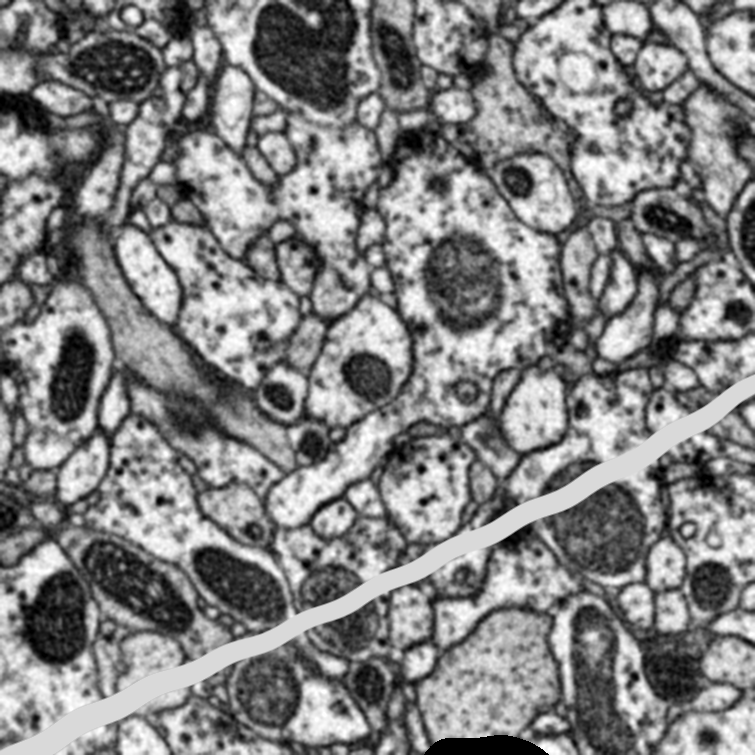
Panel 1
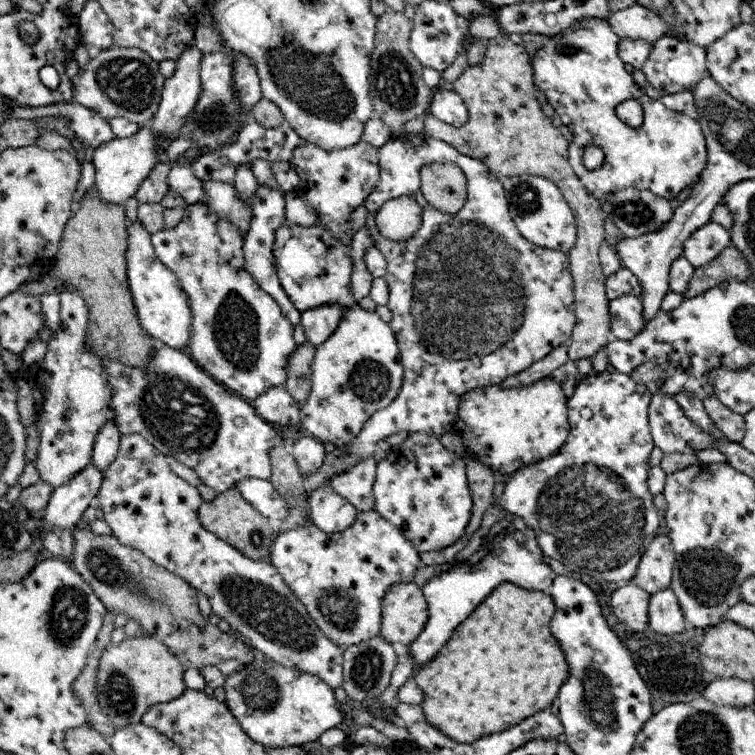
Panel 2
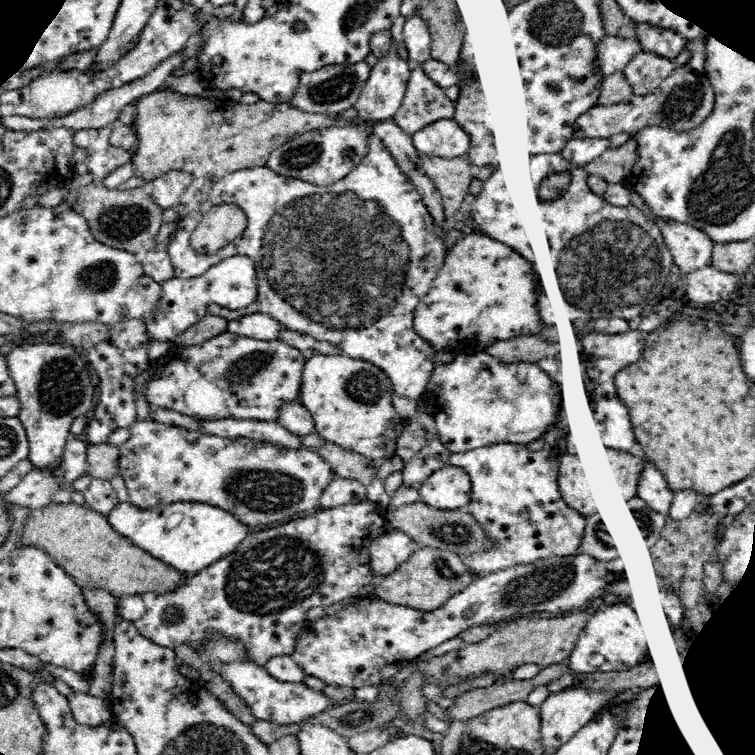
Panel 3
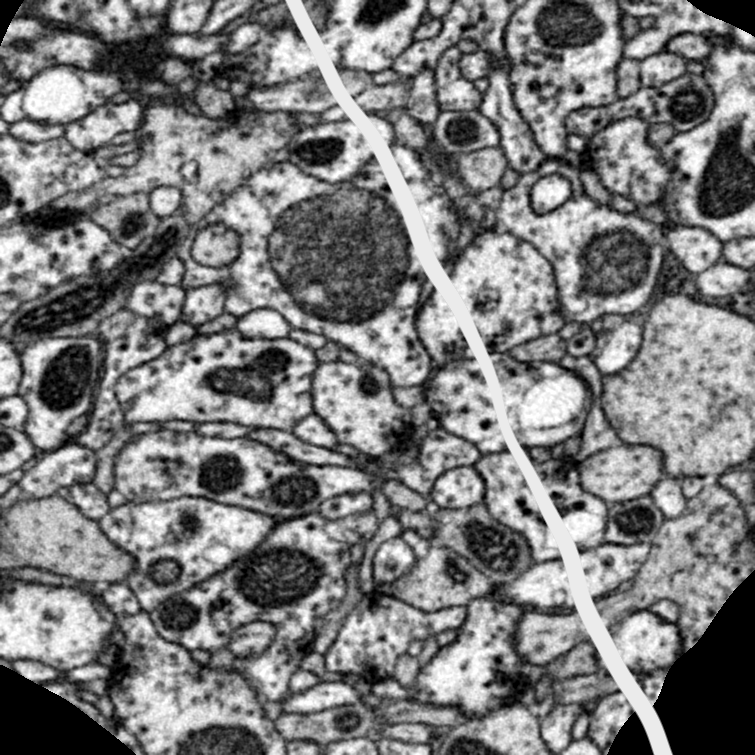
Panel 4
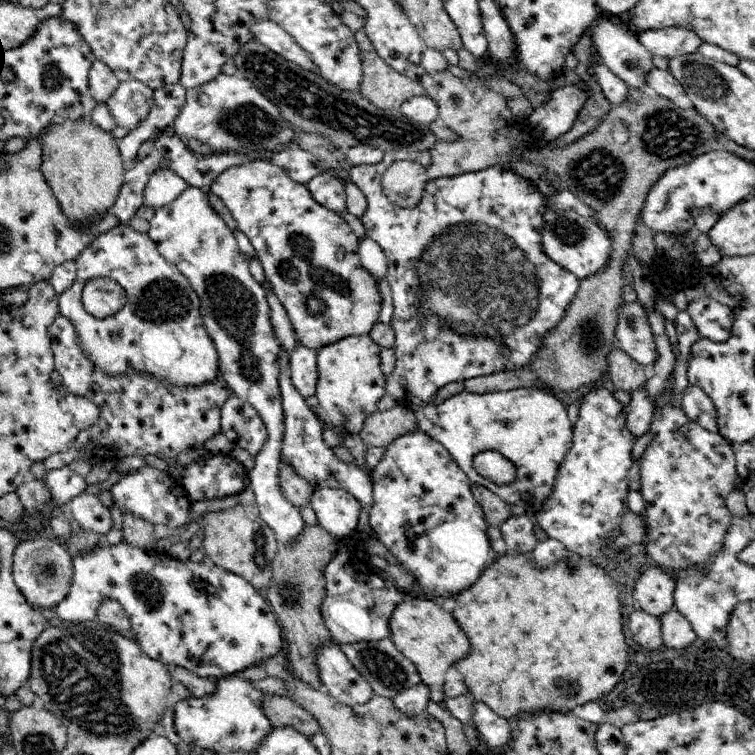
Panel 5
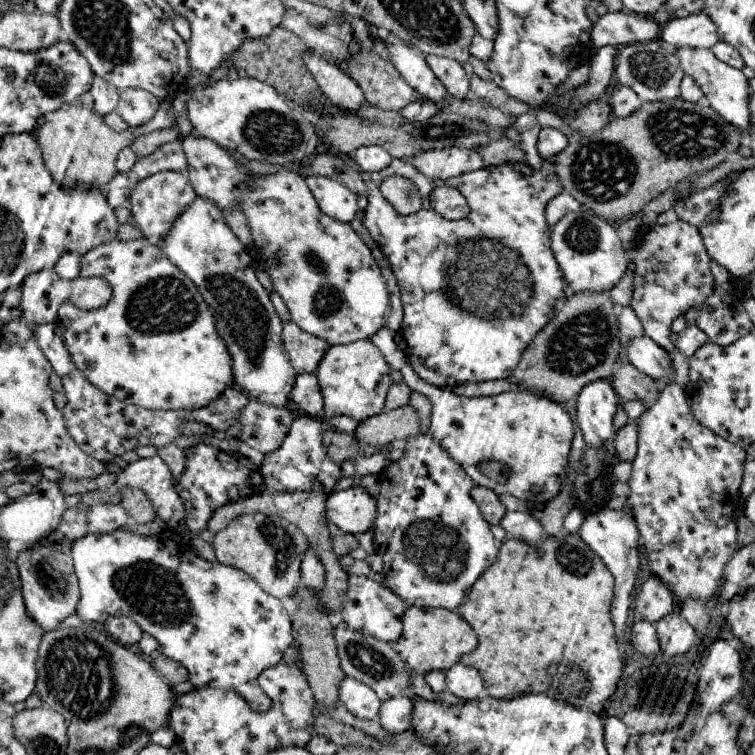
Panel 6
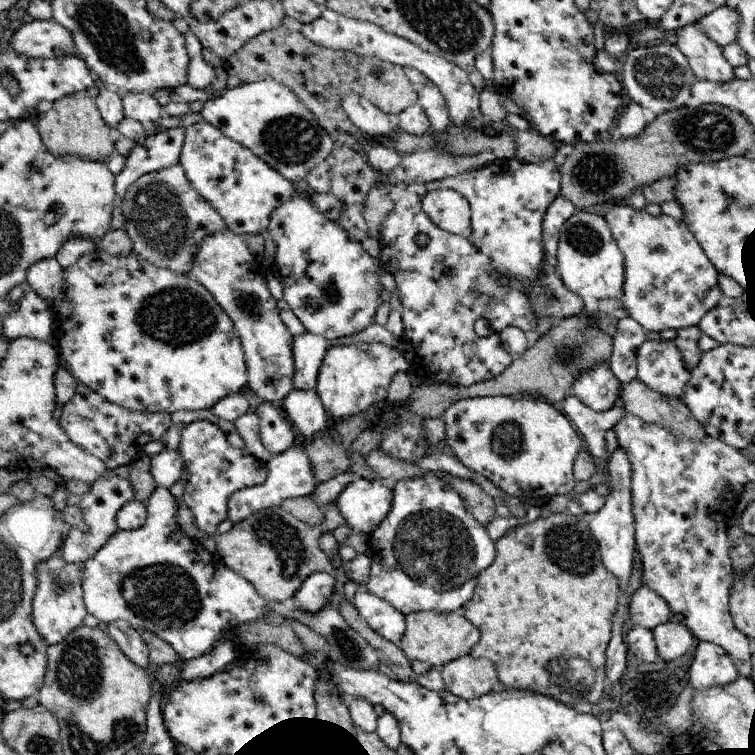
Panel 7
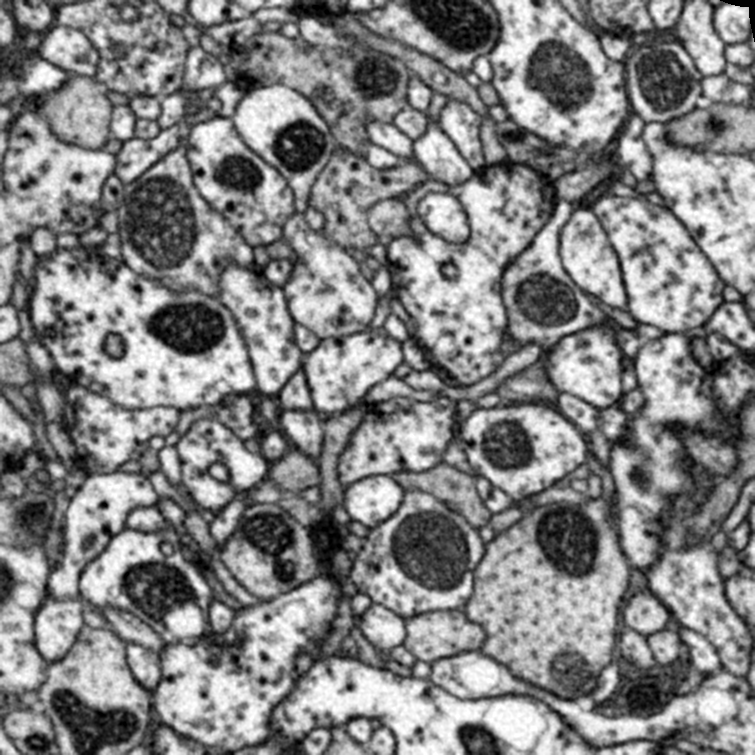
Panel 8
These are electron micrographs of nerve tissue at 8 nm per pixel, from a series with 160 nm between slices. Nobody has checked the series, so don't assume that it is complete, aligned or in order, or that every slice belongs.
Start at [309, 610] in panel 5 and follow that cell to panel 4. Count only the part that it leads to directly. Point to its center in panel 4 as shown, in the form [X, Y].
[503, 553]

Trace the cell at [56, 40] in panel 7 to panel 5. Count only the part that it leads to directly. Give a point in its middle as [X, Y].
[9, 26]

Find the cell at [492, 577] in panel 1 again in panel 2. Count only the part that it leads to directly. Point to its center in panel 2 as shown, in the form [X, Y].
[519, 559]

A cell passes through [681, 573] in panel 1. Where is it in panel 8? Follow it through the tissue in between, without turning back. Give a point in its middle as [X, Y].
[646, 614]

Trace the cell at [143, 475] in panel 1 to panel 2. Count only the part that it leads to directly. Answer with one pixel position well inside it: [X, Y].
[146, 506]

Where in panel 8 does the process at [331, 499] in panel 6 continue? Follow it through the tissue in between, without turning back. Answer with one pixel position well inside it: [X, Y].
[370, 502]

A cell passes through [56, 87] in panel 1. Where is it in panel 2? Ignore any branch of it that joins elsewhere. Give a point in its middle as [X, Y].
[87, 125]

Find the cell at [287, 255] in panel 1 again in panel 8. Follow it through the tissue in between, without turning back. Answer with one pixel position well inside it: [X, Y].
[327, 294]

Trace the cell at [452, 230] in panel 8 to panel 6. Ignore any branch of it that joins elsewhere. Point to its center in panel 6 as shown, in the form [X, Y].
[449, 202]

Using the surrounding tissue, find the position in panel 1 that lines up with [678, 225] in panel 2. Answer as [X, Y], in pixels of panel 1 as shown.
[675, 220]

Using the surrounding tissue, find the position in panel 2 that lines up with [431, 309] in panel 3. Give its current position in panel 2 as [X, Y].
[471, 394]

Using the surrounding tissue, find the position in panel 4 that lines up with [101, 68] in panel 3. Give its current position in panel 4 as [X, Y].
[101, 69]

